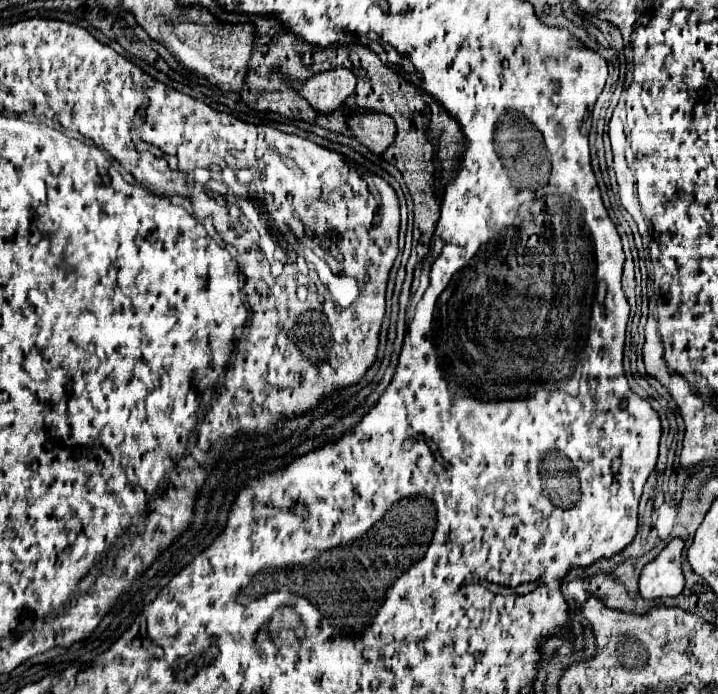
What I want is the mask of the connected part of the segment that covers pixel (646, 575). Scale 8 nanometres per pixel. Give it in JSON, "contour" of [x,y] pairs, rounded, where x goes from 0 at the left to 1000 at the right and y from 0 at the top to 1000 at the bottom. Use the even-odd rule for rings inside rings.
{"contour":[[[936,777],[928,791],[897,817],[891,829],[891,857],[897,863],[944,860],[953,849],[950,826],[950,777]]]}

